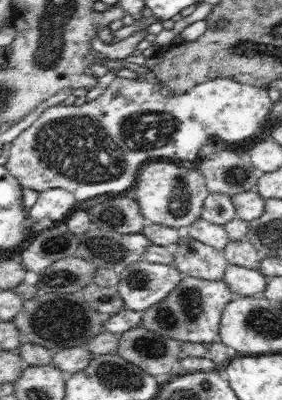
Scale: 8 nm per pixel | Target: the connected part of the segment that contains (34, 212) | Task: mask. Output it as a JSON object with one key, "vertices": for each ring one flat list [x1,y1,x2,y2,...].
{"vertices":[[47,189,39,192,36,203,29,209,29,215,36,219,48,217,57,223,62,223,74,211,76,202,75,195,66,189]]}

